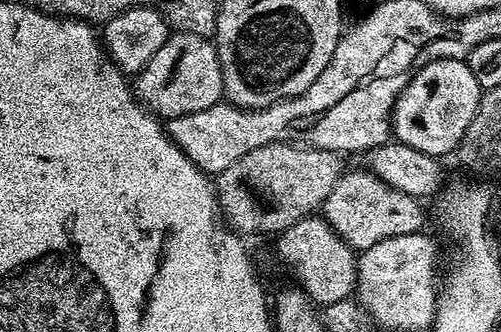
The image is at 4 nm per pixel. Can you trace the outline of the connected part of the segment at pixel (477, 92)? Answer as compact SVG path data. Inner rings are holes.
M457 56L434 58L424 63L413 76L413 79L408 79L404 83L404 89L397 95L392 108L392 137L396 141L407 144L424 154L434 156L442 156L441 154L452 155L456 151L457 145L463 140L463 132L467 132L467 124L471 124L471 120L481 103L483 91L479 80L475 80L468 61Z

